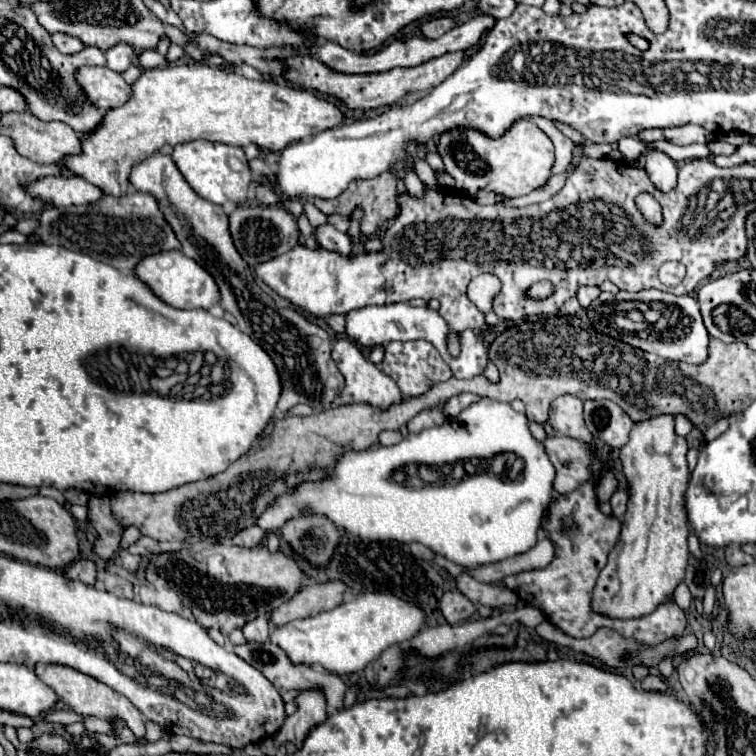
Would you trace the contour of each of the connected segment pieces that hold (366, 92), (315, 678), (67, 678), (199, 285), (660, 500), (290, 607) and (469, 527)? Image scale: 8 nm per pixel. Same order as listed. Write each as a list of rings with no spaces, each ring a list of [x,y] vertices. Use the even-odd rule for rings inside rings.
[[[455,51],[429,59],[417,67],[395,67],[391,71],[377,75],[337,75],[335,71],[329,71],[329,67],[321,67],[317,59],[293,59],[293,67],[297,67],[297,71],[289,71],[285,79],[305,89],[317,89],[325,95],[337,97],[351,109],[375,109],[375,107],[395,105],[409,93],[427,93],[429,89],[443,83],[453,71],[457,71],[463,59],[465,59],[465,51]]]
[[[265,641],[265,643],[247,643],[247,645],[241,645],[241,647],[233,647],[233,651],[245,659],[249,665],[253,665],[255,669],[259,669],[279,691],[289,691],[289,689],[295,689],[295,691],[307,691],[307,689],[317,689],[325,695],[325,701],[327,705],[335,707],[335,709],[341,709],[343,707],[343,695],[345,695],[345,683],[339,675],[333,675],[333,673],[327,673],[323,667],[297,667],[293,663],[289,663],[285,651],[281,651],[277,645]]]
[[[39,663],[35,667],[35,673],[75,713],[79,713],[83,717],[97,717],[97,719],[103,719],[103,721],[121,719],[137,737],[143,737],[145,735],[143,713],[129,699],[125,699],[123,695],[119,695],[117,691],[113,691],[105,683],[99,683],[93,677],[89,677],[89,675],[81,675],[79,671],[73,671],[71,667],[65,667],[65,665],[43,665],[43,663]]]
[[[161,251],[161,253],[149,255],[135,265],[133,273],[163,303],[167,303],[171,307],[177,307],[177,309],[203,307],[203,309],[209,309],[211,305],[219,303],[219,291],[217,291],[217,285],[213,283],[213,277],[203,267],[193,263],[193,259],[185,257],[181,251]]]
[[[653,415],[633,425],[629,443],[619,453],[629,485],[627,511],[621,521],[619,541],[611,549],[609,561],[593,589],[591,609],[595,613],[611,619],[637,619],[673,599],[675,587],[685,577],[689,559],[689,525],[685,507],[681,507],[689,485],[687,449],[685,437],[675,433],[673,415]]]
[[[329,581],[323,585],[303,587],[293,599],[289,599],[289,603],[283,603],[281,607],[277,607],[277,611],[271,613],[271,623],[285,625],[293,619],[305,619],[321,611],[335,609],[343,603],[345,591],[347,585],[343,581]]]
[[[479,399],[465,407],[457,417],[449,417],[439,427],[423,429],[421,433],[409,433],[401,443],[391,447],[369,447],[365,451],[345,451],[337,463],[333,473],[317,481],[303,481],[289,493],[277,497],[267,509],[257,517],[257,525],[265,531],[279,531],[287,521],[303,517],[303,515],[323,515],[335,523],[335,527],[357,535],[369,541],[397,541],[397,543],[421,543],[443,555],[445,559],[463,565],[465,569],[477,569],[481,565],[489,565],[495,561],[503,561],[507,557],[519,555],[535,547],[537,533],[543,525],[545,511],[553,505],[553,481],[555,467],[551,465],[545,447],[537,441],[529,431],[529,421],[523,413],[515,411],[509,403]],[[511,451],[519,455],[525,463],[521,481],[505,481],[493,471],[475,471],[473,475],[465,475],[457,483],[449,483],[443,487],[407,487],[393,479],[393,473],[405,465],[455,465],[471,459],[491,461],[495,455]]]

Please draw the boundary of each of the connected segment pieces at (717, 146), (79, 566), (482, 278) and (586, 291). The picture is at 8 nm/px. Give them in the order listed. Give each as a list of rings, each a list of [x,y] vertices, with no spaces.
[[[715,141],[715,143],[709,143],[709,149],[713,151],[713,155],[733,155],[737,151],[735,145],[729,145],[725,141]]]
[[[79,559],[75,561],[69,569],[67,569],[67,577],[69,579],[75,579],[75,581],[81,581],[85,585],[93,585],[95,583],[95,563],[89,561],[89,559]]]
[[[483,273],[483,275],[477,275],[475,279],[471,279],[467,297],[473,301],[473,305],[481,313],[489,313],[493,309],[493,299],[499,293],[499,289],[501,289],[501,281],[491,273]]]
[[[581,287],[581,291],[577,293],[577,299],[579,299],[581,307],[587,309],[599,297],[599,293],[601,293],[599,287]]]

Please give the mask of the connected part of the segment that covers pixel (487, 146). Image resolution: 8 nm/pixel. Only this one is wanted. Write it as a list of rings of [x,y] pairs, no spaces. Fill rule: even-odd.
[[[529,119],[515,123],[501,139],[489,139],[479,131],[469,129],[447,131],[439,137],[437,149],[447,173],[455,179],[455,189],[467,197],[475,197],[481,189],[503,197],[527,195],[547,181],[555,163],[551,139]]]

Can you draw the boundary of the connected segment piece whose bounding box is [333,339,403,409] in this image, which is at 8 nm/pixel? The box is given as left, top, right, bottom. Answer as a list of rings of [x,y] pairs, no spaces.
[[[337,339],[333,347],[333,361],[337,363],[341,375],[345,377],[345,385],[341,389],[341,395],[335,399],[335,405],[351,405],[351,403],[367,403],[379,409],[389,409],[395,403],[401,403],[403,395],[399,387],[389,379],[377,365],[373,365],[369,359],[363,357],[363,353],[357,349],[357,345],[351,339]]]

